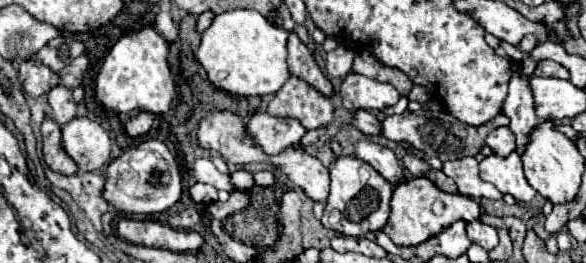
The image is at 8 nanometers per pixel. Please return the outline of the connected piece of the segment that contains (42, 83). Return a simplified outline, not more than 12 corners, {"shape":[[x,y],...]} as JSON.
{"shape":[[24,61],[18,73],[30,97],[40,97],[60,83],[42,61]]}

